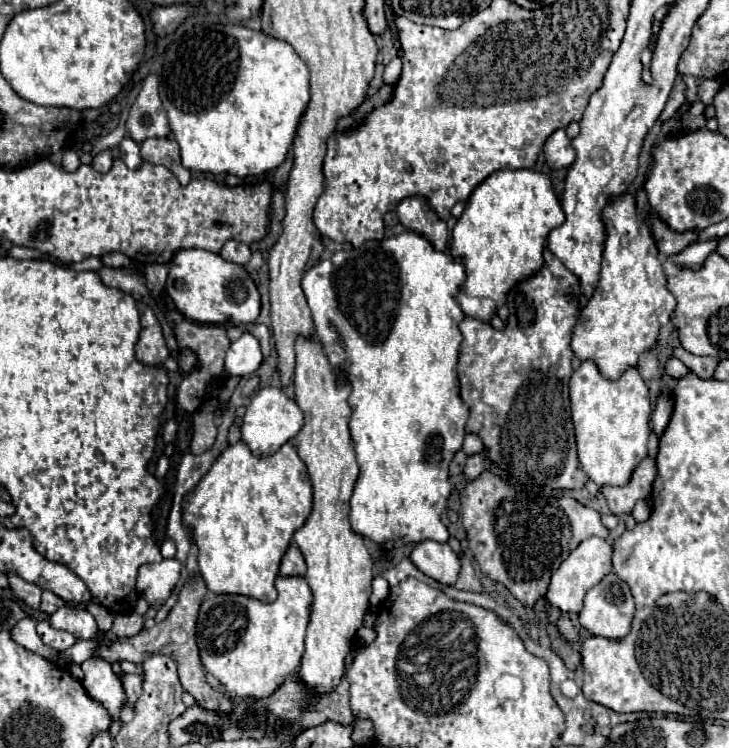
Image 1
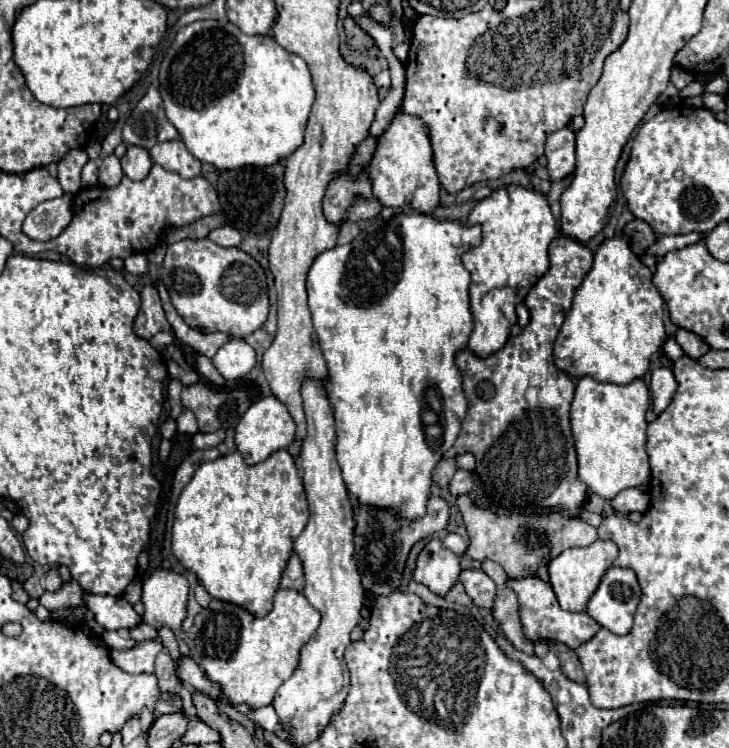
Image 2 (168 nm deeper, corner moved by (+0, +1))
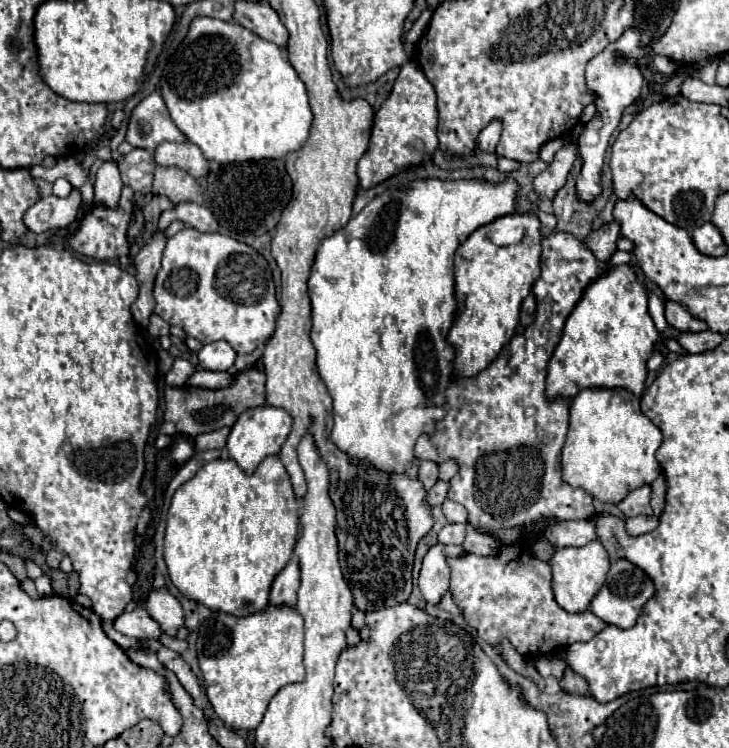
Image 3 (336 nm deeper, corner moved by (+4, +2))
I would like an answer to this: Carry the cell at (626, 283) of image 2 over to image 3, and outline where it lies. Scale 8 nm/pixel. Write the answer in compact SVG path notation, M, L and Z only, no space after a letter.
M607 265L603 275L599 275L585 287L579 303L575 305L575 309L571 311L571 315L565 321L561 341L555 347L553 357L547 365L547 397L549 399L559 397L559 395L575 397L581 389L589 389L589 387L607 387L607 389L623 387L640 399L645 389L647 359L653 353L656 343L664 342L669 351L681 355L687 354L677 341L663 340L659 335L659 331L655 329L655 323L647 311L647 303L649 303L647 289L643 287L641 281L637 281L637 273L631 265L617 265L617 267Z

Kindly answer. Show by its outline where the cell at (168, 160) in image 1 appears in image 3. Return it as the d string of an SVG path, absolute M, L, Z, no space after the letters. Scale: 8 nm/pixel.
M189 141L183 143L161 143L155 149L155 161L163 167L179 167L193 177L203 177L209 171L209 161L201 149Z

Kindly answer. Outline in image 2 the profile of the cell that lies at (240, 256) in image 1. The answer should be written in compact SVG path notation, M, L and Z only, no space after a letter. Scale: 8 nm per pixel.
M219 226L219 228L215 228L215 230L211 230L209 232L209 238L215 242L215 244L219 244L219 246L241 246L241 242L243 242L243 238L241 238L241 234L235 230L235 228L231 228L231 226Z

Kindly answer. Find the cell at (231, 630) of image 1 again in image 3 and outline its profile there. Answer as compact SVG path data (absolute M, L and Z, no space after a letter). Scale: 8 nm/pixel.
M269 605L249 617L213 611L199 627L197 659L217 717L231 729L257 729L271 697L283 685L305 679L303 617L289 605Z

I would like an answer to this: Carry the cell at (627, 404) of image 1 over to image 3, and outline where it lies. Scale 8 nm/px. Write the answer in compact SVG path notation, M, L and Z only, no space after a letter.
M581 389L571 399L569 409L569 431L567 441L561 451L563 461L563 479L573 485L585 489L591 497L601 503L619 503L625 495L641 485L651 485L659 475L659 463L655 459L655 451L659 449L663 437L661 431L641 413L639 401L627 389Z

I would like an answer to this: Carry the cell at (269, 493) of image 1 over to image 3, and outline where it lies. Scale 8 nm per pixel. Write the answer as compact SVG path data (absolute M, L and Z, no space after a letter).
M277 455L265 457L253 475L241 471L233 459L217 459L205 463L193 479L175 491L166 522L164 560L171 581L185 597L203 603L211 611L247 617L269 605L271 583L289 563L297 533L299 501Z

